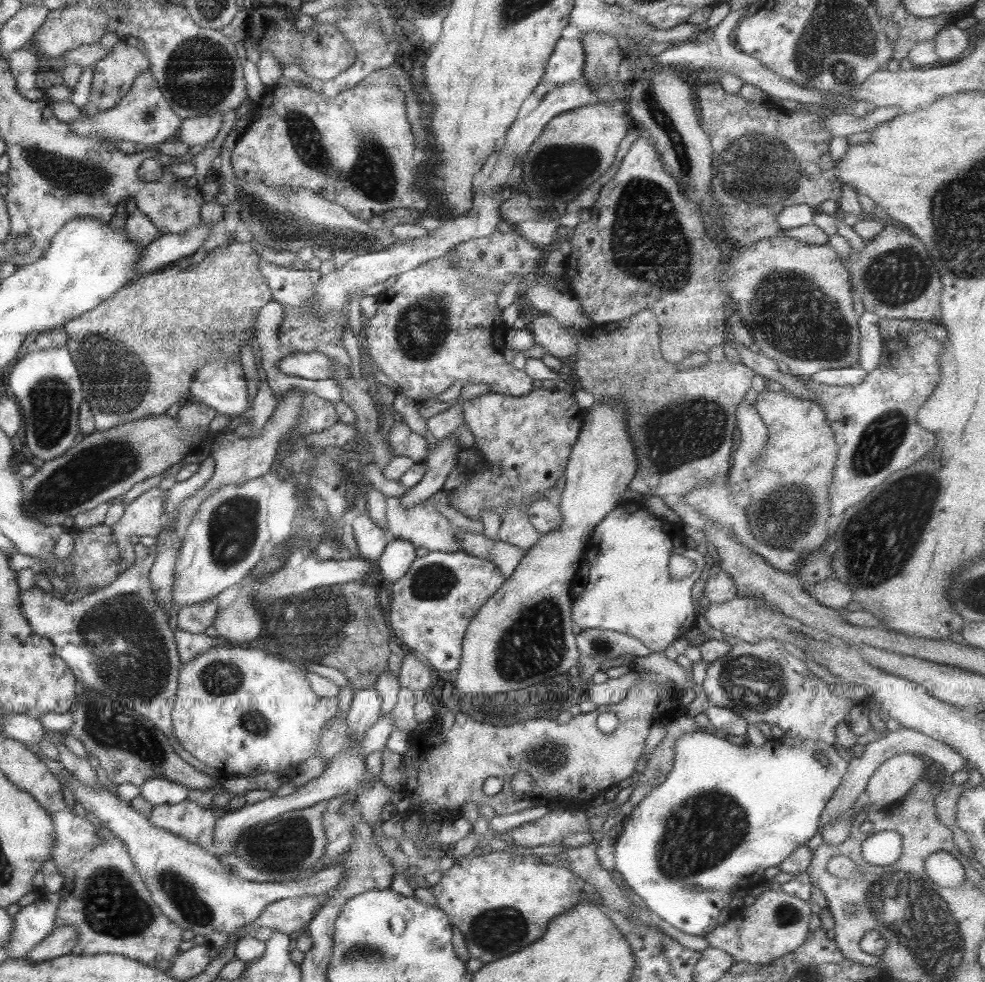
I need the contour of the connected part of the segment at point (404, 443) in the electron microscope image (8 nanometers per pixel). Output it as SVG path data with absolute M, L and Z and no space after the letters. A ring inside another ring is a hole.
M394 423L388 432L388 446L391 454L407 457L413 462L424 461L429 454L424 437L415 434L404 423Z

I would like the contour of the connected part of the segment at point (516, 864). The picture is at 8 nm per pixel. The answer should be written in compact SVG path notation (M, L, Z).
M489 851L483 855L465 855L453 862L447 870L441 872L439 881L430 891L437 903L436 907L447 915L450 924L463 935L469 958L480 960L484 965L509 956L541 938L550 919L573 909L580 902L581 886L582 882L577 876L565 867L543 863L536 856Z

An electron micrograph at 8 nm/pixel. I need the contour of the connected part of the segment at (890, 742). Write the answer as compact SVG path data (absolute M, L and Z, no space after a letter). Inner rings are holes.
M898 726L897 729L889 731L884 736L877 735L875 739L867 742L863 747L863 752L859 758L853 758L848 762L846 767L846 772L844 776L841 777L841 782L837 785L837 788L833 791L833 794L826 801L818 820L818 830L825 828L829 822L833 822L837 816L841 816L845 810L849 810L853 806L858 806L861 800L865 784L869 777L874 774L874 771L888 760L890 756L899 753L909 753L912 755L920 755L921 757L927 758L929 762L934 762L939 764L943 768L943 774L949 778L954 772L964 770L967 768L967 763L955 750L951 750L949 746L945 746L943 742L937 742L933 738L929 738L924 734L915 732L915 730L909 730L908 728L903 728Z

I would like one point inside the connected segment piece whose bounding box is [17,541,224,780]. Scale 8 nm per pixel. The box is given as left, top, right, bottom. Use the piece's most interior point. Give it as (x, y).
(116, 641)

